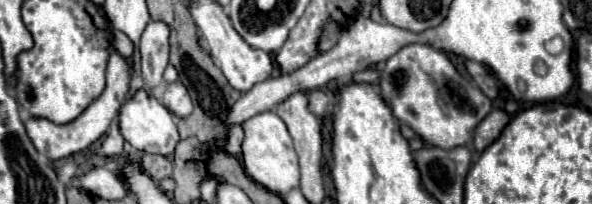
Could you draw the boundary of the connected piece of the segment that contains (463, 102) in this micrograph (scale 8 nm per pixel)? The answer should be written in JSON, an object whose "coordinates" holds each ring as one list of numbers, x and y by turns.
{"coordinates":[[411,43,387,59,379,87,393,115,411,125,429,147,453,149,471,143,473,129,491,111,491,99,469,77,461,75,445,53,423,43]]}

